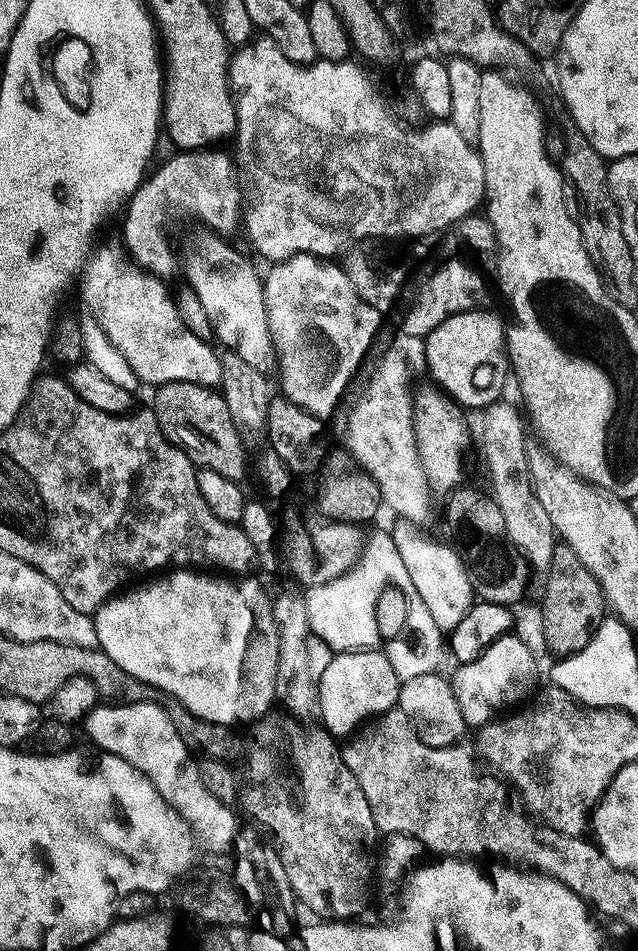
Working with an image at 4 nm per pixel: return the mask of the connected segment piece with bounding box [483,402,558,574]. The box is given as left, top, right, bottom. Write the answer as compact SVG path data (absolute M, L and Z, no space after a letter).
M508 403L492 404L483 413L484 458L488 462L488 470L492 474L492 488L496 494L496 496L494 495L494 504L504 516L508 538L512 541L516 549L518 549L521 557L533 569L536 567L540 571L540 574L546 574L552 568L552 559L554 558L554 550L558 546L558 537L554 530L554 522L550 522L550 514L546 514L546 509L536 497L536 491L532 485L530 462L528 461L528 453L530 451L530 443L528 444L528 432L530 436L529 425L526 423L521 409L519 407L516 409L514 405Z

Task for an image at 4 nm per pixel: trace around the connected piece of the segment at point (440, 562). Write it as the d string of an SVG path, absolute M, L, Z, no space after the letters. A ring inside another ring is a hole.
M397 519L390 535L394 538L398 552L402 554L402 562L413 579L414 586L421 594L426 608L434 617L434 622L445 634L451 634L472 612L476 604L473 584L470 582L463 557L436 541L426 537L427 533L416 524Z

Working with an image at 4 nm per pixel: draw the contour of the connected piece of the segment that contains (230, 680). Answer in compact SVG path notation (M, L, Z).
M176 570L163 578L153 579L148 582L153 582L153 584L148 584L145 588L138 589L137 592L125 591L123 594L117 594L107 604L103 604L94 617L100 642L99 651L114 658L114 662L118 662L118 666L122 666L122 670L126 670L126 674L134 674L134 678L162 690L165 696L174 697L178 702L182 702L182 706L186 706L198 718L202 718L206 722L229 726L248 723L251 725L253 722L259 722L271 713L268 711L271 710L272 703L276 700L276 687L280 684L282 649L280 626L276 623L273 601L271 599L268 601L268 596L258 581L248 579L252 578L217 578L215 575L201 574L196 570Z

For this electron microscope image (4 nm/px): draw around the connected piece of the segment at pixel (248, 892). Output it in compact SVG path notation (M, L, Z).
M247 834L238 837L234 849L235 855L238 854L234 882L247 897L255 915L257 912L259 927L270 934L275 934L275 932L288 932L293 928L298 901L279 851L271 843L268 844L263 844L262 841L255 840Z

